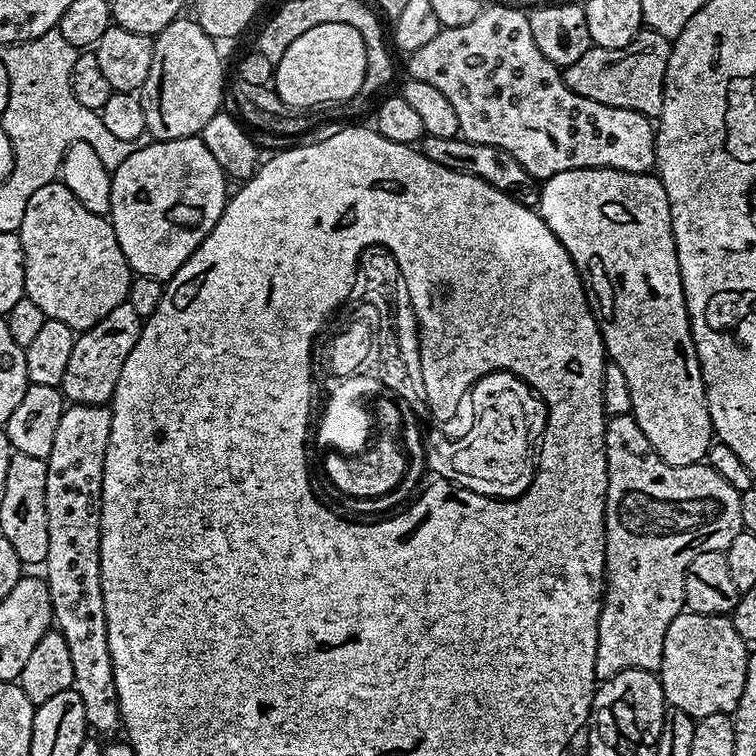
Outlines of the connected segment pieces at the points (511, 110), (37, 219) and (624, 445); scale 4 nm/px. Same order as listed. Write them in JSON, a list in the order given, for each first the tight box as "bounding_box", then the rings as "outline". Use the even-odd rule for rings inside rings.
[{"bounding_box":[407,4,656,182],"outline":[[[496,4],[493,8],[488,6],[481,7],[478,18],[470,22],[467,26],[454,26],[453,28],[441,28],[439,34],[426,42],[426,46],[421,46],[419,50],[414,50],[408,57],[407,75],[414,80],[430,82],[430,86],[435,86],[437,90],[442,90],[446,98],[450,98],[454,105],[454,111],[458,114],[458,126],[460,135],[470,142],[482,142],[486,146],[501,148],[510,153],[511,156],[528,173],[536,177],[537,181],[543,182],[549,180],[554,174],[565,172],[566,170],[578,170],[579,168],[613,168],[614,170],[626,170],[627,172],[647,172],[651,173],[656,166],[656,128],[649,117],[638,114],[634,110],[622,110],[614,106],[606,106],[602,102],[594,102],[590,98],[582,98],[582,94],[574,94],[566,86],[561,69],[552,64],[538,50],[538,42],[534,42],[534,34],[530,34],[530,22],[528,21],[528,12],[522,10],[519,12],[516,8],[503,8]]]},{"bounding_box":[18,182,134,334],"outline":[[[63,182],[42,186],[42,190],[30,197],[18,235],[24,251],[24,295],[42,309],[47,319],[66,322],[66,326],[79,334],[102,322],[102,318],[106,318],[114,306],[127,301],[134,273],[122,254],[122,246],[118,246],[111,219],[86,210]]]},{"bounding_box":[596,416,742,681],"outline":[[[608,416],[604,425],[604,449],[606,450],[606,466],[608,467],[608,489],[604,495],[604,574],[606,583],[604,586],[604,598],[600,602],[600,617],[596,625],[598,626],[598,646],[596,647],[596,674],[601,681],[610,679],[612,676],[624,670],[650,671],[659,673],[660,663],[662,662],[662,650],[664,649],[664,639],[666,638],[666,630],[670,626],[670,622],[674,622],[674,618],[685,611],[684,606],[684,575],[690,566],[690,562],[694,562],[694,558],[698,558],[700,552],[723,552],[730,546],[730,542],[734,542],[734,538],[738,538],[738,534],[742,530],[742,502],[740,501],[740,492],[734,490],[734,486],[730,486],[730,482],[726,482],[726,478],[722,478],[722,474],[718,474],[706,462],[699,464],[691,464],[690,466],[669,466],[667,462],[654,450],[654,446],[650,446],[650,442],[646,438],[646,434],[642,434],[642,430],[638,426],[638,422],[632,417],[627,416]]]}]

